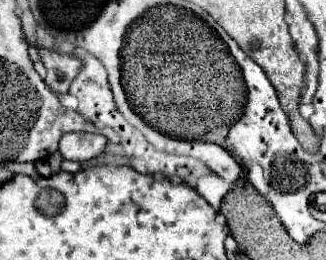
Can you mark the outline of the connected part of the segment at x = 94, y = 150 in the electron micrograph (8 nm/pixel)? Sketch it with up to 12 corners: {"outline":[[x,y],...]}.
{"outline":[[64,134],[60,154],[86,162],[106,148],[102,134]]}

